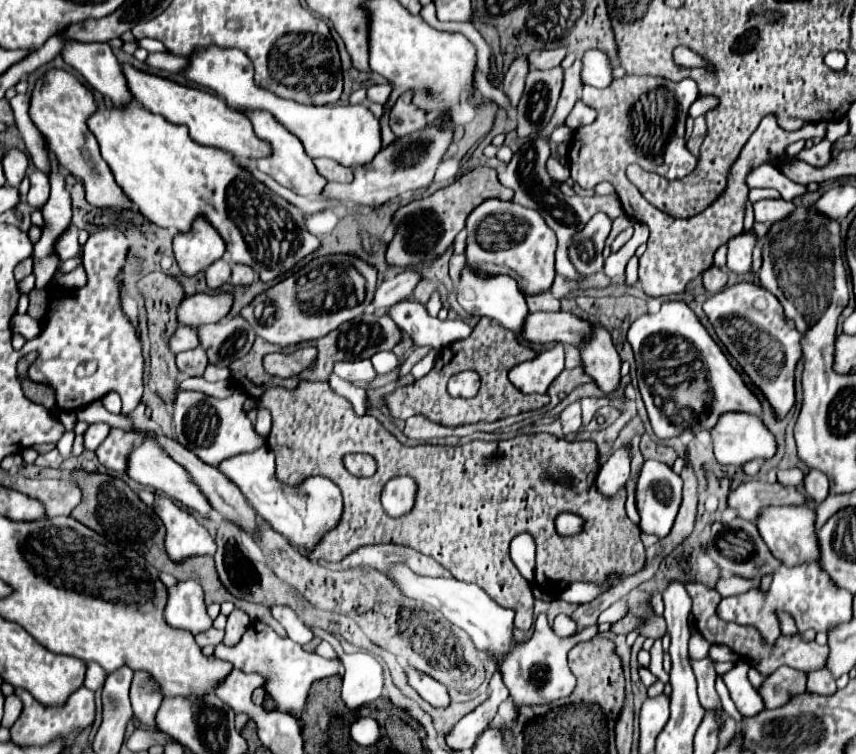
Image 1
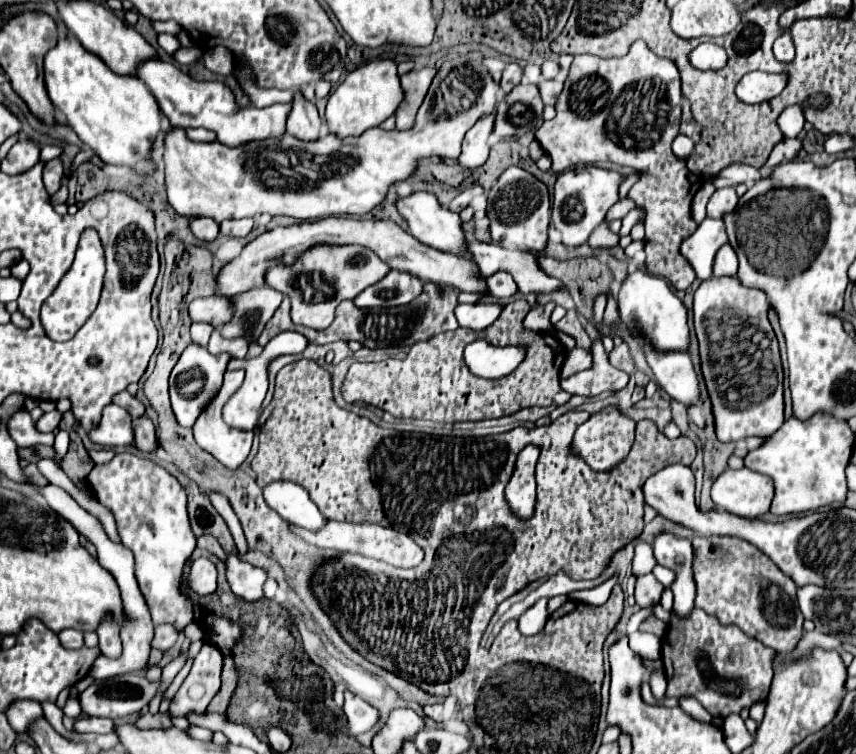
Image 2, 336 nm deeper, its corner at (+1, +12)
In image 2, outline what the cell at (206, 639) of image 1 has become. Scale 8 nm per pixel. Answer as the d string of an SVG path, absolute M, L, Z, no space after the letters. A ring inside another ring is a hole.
M158 625L154 641L152 641L152 647L166 651L166 649L170 649L176 643L178 635L180 635L180 631L176 631L174 625Z

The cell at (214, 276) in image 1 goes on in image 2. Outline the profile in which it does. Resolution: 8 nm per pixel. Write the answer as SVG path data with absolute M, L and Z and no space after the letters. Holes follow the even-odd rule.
M200 217L200 219L192 219L190 221L190 229L194 233L194 237L198 241L206 241L212 243L218 237L218 223L210 217Z

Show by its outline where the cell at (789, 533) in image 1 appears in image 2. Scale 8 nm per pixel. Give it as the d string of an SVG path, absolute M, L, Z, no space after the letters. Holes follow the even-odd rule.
M726 469L712 485L712 501L738 517L756 519L770 511L774 483L762 473L750 469Z

